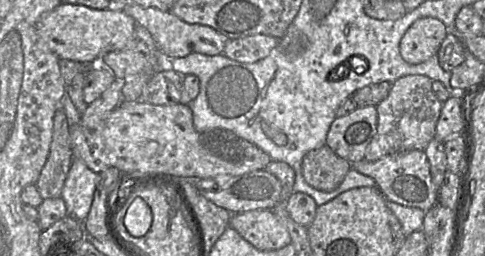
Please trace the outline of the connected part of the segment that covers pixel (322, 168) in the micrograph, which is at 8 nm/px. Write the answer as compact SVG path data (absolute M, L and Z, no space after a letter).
M326 145L307 152L301 163L305 181L324 192L336 189L351 168L350 162L336 155Z

